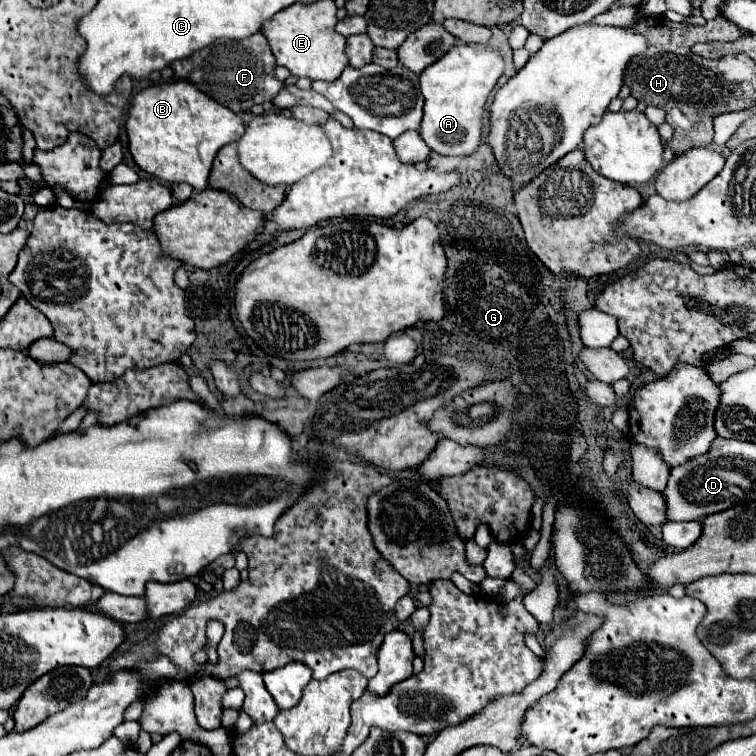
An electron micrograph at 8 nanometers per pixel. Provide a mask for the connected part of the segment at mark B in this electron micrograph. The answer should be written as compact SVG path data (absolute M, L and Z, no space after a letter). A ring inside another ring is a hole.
M187 80L163 82L141 90L129 108L127 118L129 152L141 170L163 182L187 182L195 190L209 186L209 170L217 152L241 138L245 124L227 106L213 102Z

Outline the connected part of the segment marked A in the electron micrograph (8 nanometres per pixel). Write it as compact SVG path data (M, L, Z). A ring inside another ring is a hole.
M455 44L445 58L421 72L421 94L425 96L421 136L433 152L467 156L477 150L483 134L483 108L503 70L505 62L501 52L489 44Z

